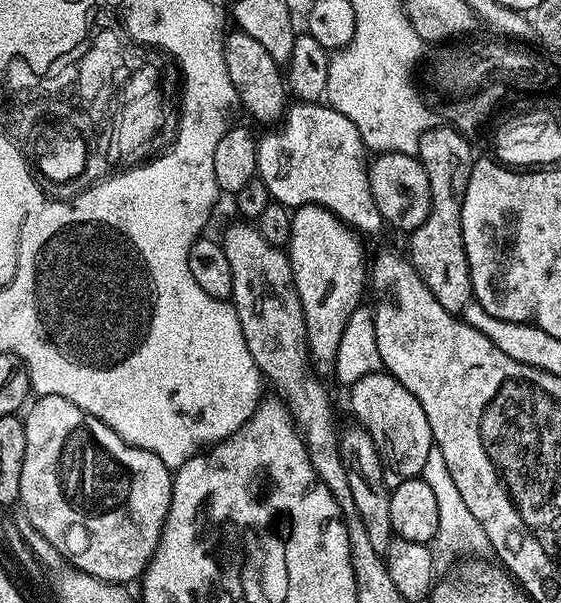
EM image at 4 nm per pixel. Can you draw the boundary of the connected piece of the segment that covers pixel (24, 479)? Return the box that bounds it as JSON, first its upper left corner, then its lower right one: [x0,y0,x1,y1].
[18,396,173,585]

